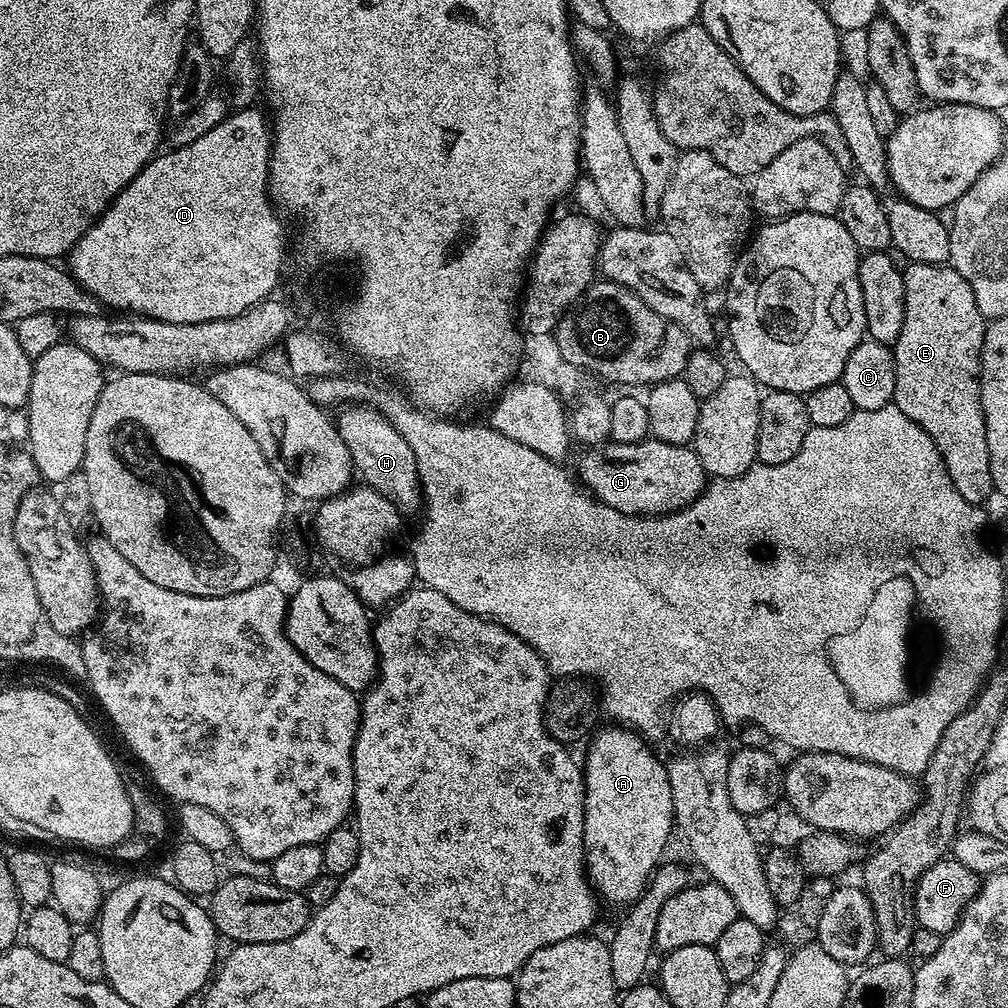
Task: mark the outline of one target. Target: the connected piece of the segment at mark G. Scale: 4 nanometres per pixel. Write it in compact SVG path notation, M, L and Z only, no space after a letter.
M655 438L633 444L605 443L592 446L580 456L578 480L606 506L631 516L665 516L694 502L704 491L706 473L691 447Z

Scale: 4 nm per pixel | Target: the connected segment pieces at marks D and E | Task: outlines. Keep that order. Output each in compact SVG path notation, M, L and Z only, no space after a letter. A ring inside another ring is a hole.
M244 108L241 112L233 111L222 122L218 122L218 126L210 130L210 134L202 134L202 138L190 142L190 146L172 148L153 156L148 165L112 199L108 209L96 219L95 224L84 231L82 238L78 238L78 242L68 253L66 264L69 264L67 267L73 279L81 288L100 300L105 309L115 310L120 314L148 316L152 320L175 324L232 318L250 310L256 303L269 299L275 293L272 291L275 290L276 283L280 280L280 271L284 268L284 224L280 221L281 213L274 207L268 191L268 162L272 158L273 139L273 129L269 121L268 124L264 121L263 114L256 108Z
M909 263L903 269L904 274L904 317L902 318L902 334L898 334L894 345L896 358L896 377L894 378L894 394L892 399L898 410L910 418L910 422L918 422L926 434L938 446L938 454L942 454L942 462L950 474L950 482L954 482L954 490L966 498L966 502L983 505L988 495L993 495L992 475L990 474L990 450L986 446L986 422L982 414L982 402L980 401L980 355L982 354L982 342L984 341L984 330L986 317L978 310L978 302L974 302L974 290L970 290L970 282L958 274L958 270L948 264L913 264Z

